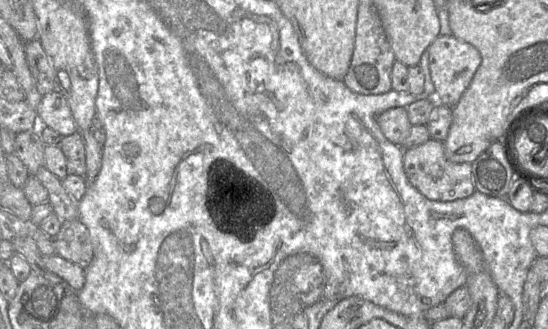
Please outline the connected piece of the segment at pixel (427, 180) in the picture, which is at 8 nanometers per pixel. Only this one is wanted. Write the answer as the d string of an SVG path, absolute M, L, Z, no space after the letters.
M430 138L425 143L403 150L403 168L411 185L433 201L454 201L475 192L470 163L453 163L446 158L444 144Z

